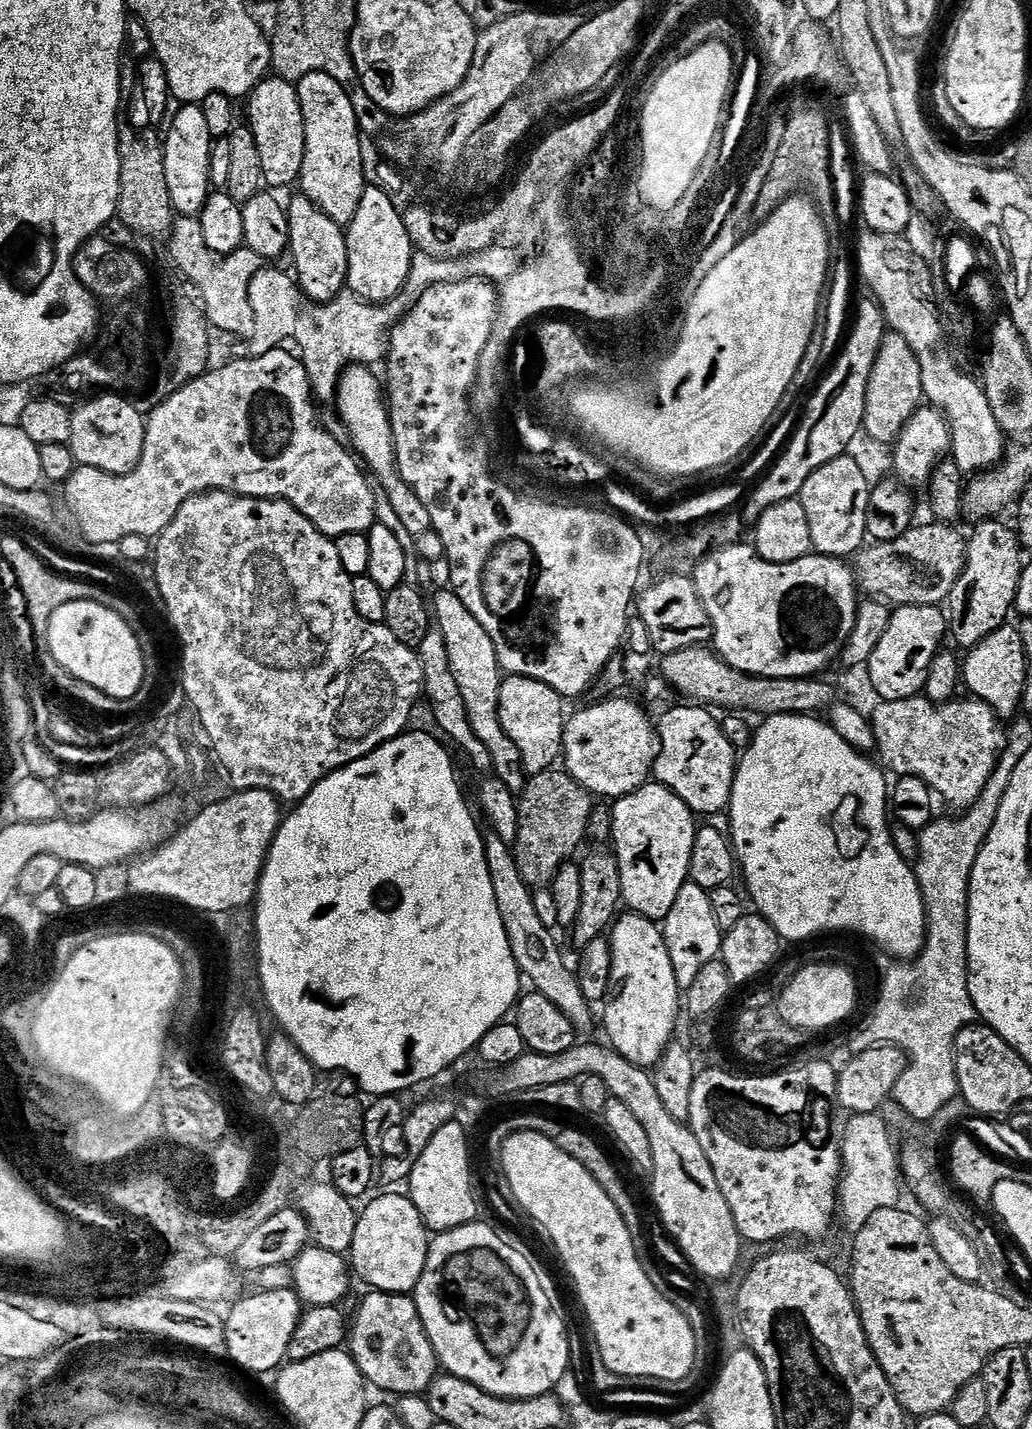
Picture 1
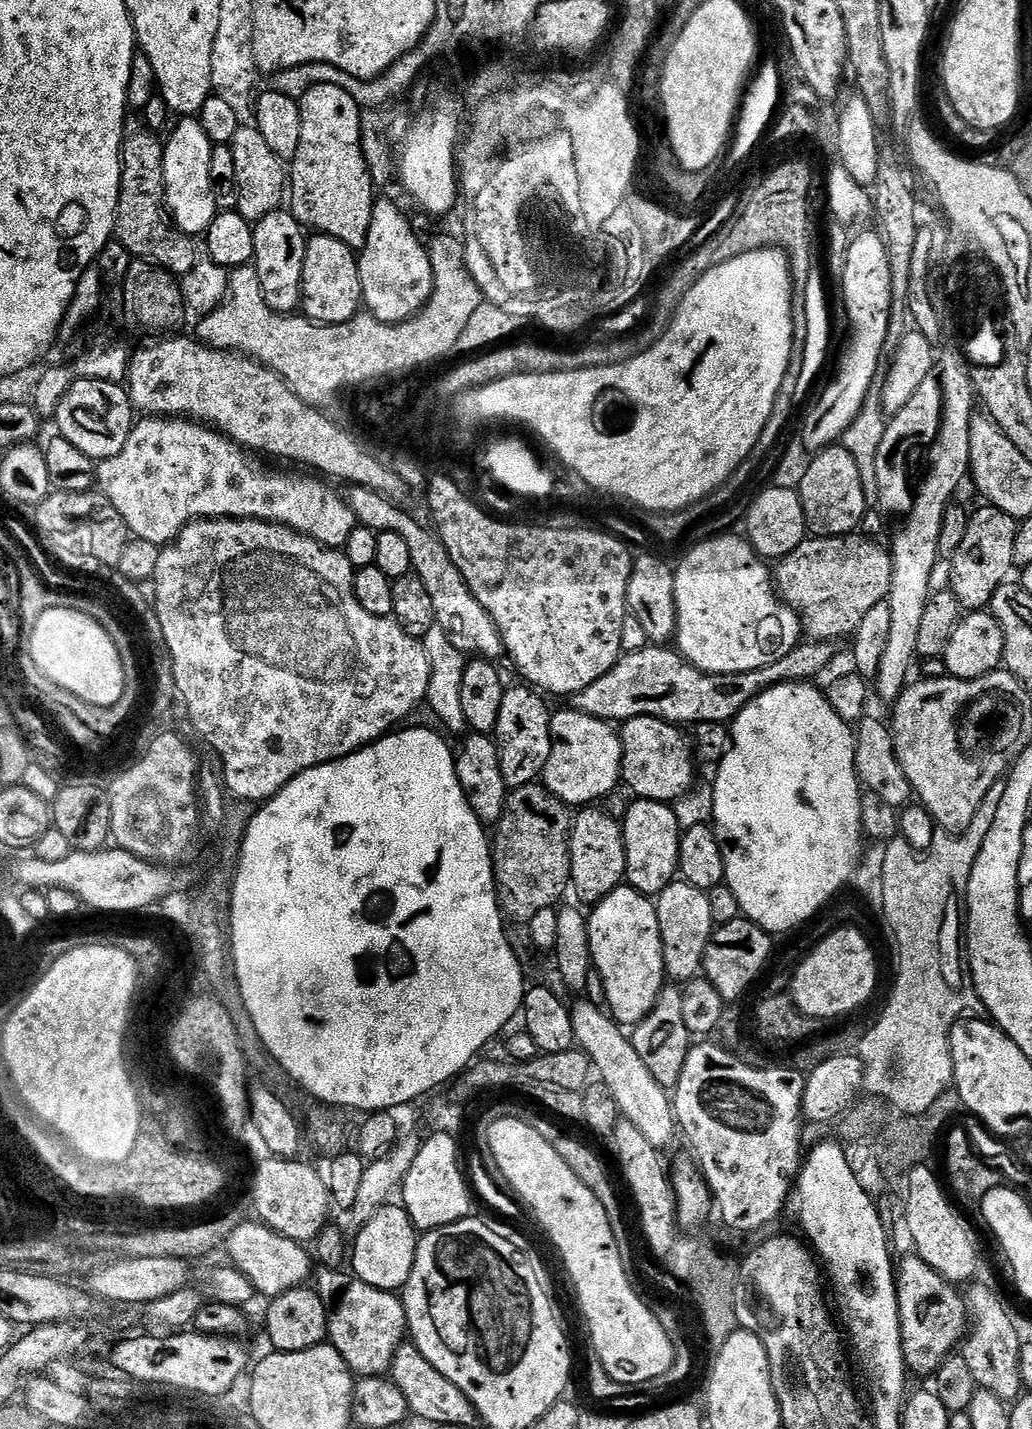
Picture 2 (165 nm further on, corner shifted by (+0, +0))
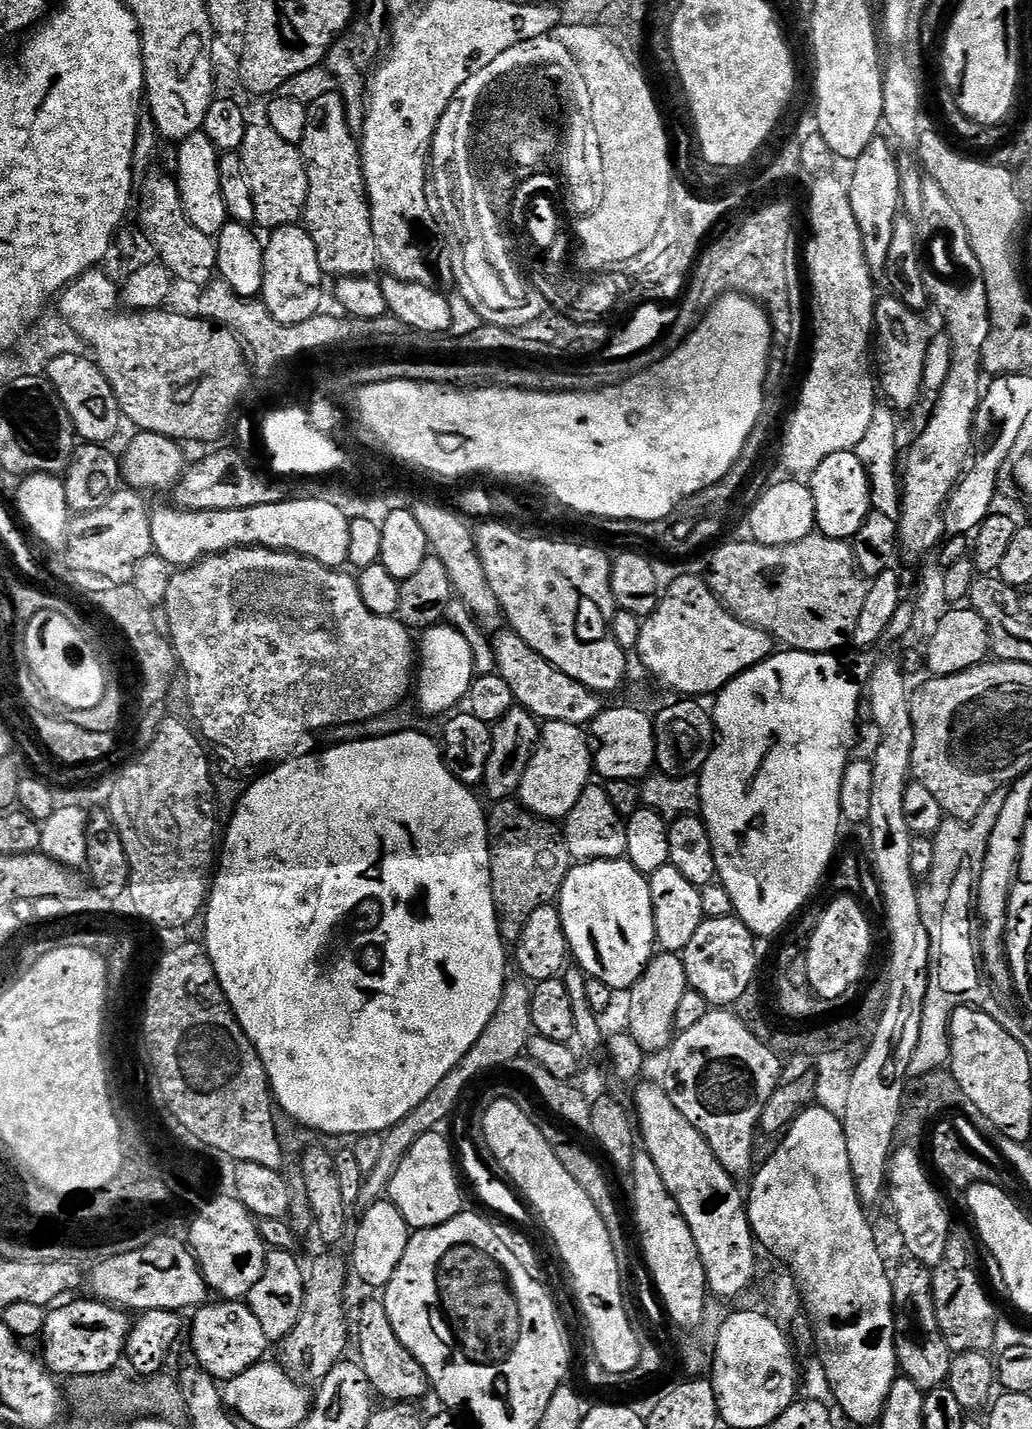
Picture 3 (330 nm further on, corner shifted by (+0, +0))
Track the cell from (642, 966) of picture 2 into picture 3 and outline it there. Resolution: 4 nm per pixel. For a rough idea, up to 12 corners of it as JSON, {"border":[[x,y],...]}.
{"border":[[571,865],[558,897],[581,972],[631,990],[657,947],[649,877]]}

